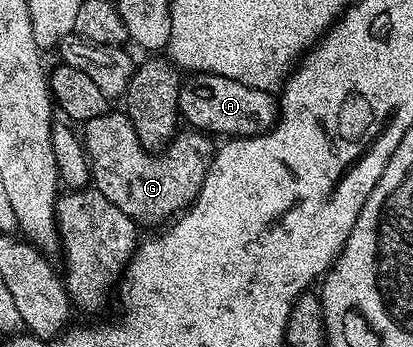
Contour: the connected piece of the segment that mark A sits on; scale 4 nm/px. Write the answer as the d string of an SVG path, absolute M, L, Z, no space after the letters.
M196 72L188 75L179 86L179 110L185 110L182 119L192 129L204 133L220 132L223 138L262 136L275 127L281 108L265 88L245 86L245 82L225 78L212 72Z

